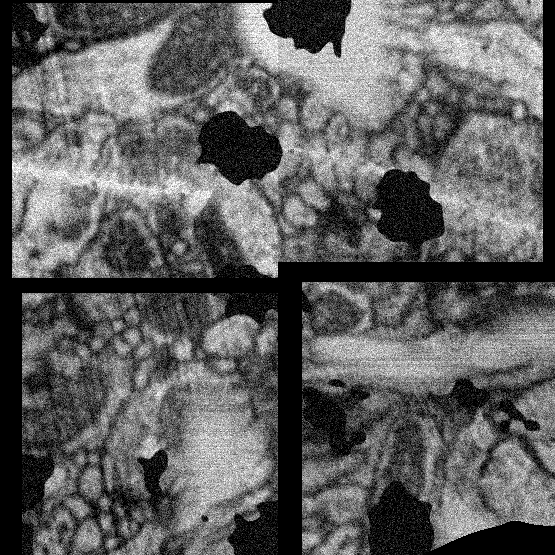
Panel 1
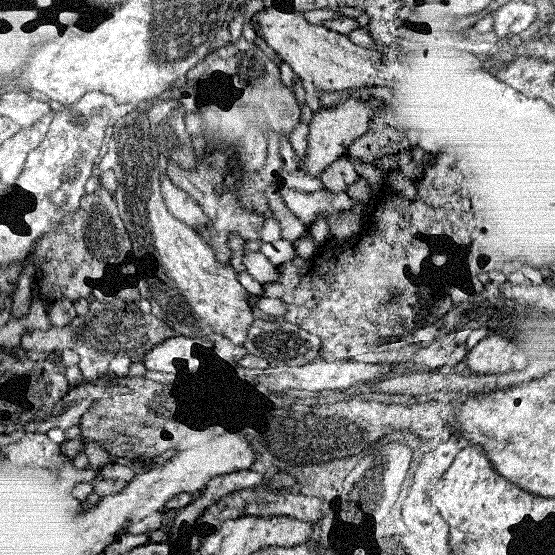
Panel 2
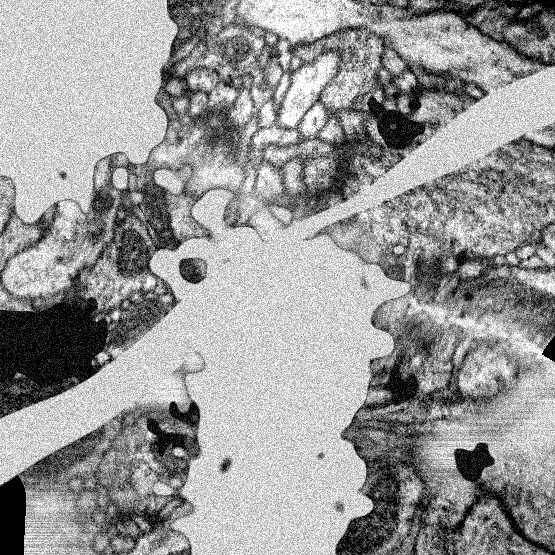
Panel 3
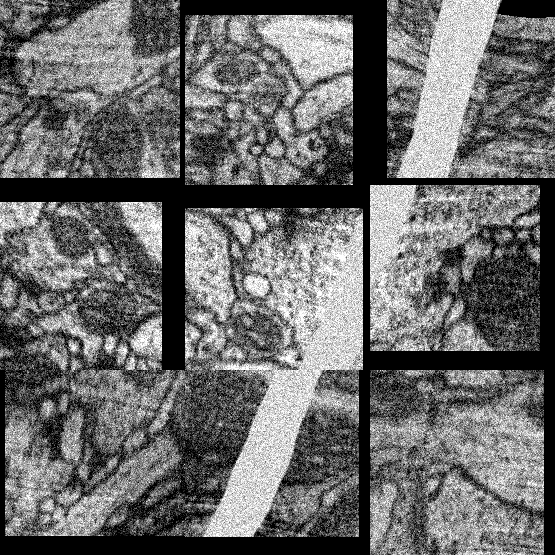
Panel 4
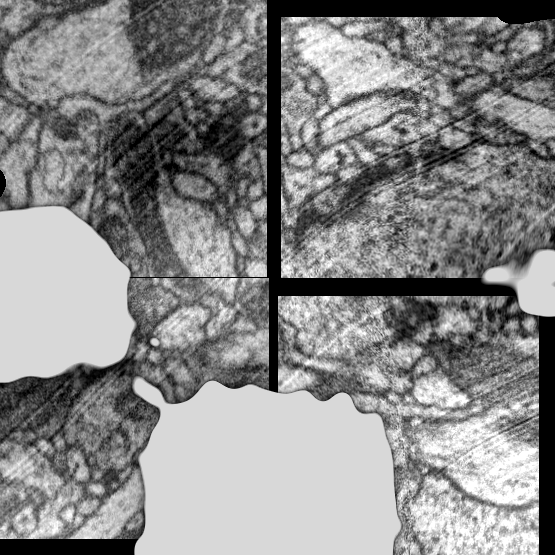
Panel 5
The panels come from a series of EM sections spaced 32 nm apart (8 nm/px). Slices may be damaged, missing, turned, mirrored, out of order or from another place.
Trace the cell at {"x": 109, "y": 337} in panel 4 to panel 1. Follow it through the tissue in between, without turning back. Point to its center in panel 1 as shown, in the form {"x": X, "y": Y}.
{"x": 184, "y": 350}

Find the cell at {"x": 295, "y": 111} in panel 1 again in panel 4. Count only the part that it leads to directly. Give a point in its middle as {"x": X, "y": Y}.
{"x": 240, "y": 75}

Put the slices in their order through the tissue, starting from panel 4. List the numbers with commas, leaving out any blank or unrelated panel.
4, 5, 2, 3, 1

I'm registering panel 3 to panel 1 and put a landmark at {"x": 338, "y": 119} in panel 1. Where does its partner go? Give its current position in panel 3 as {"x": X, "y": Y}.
{"x": 316, "y": 109}

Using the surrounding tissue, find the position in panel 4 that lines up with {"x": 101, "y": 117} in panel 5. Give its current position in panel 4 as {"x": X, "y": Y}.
{"x": 93, "y": 108}

